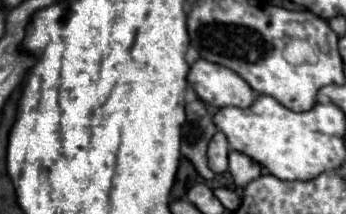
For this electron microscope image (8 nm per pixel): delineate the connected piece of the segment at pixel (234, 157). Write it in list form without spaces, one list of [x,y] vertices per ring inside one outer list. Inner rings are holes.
[[[230,151],[228,159],[230,159],[230,173],[236,183],[236,193],[242,197],[244,187],[262,175],[262,167],[238,151]]]

